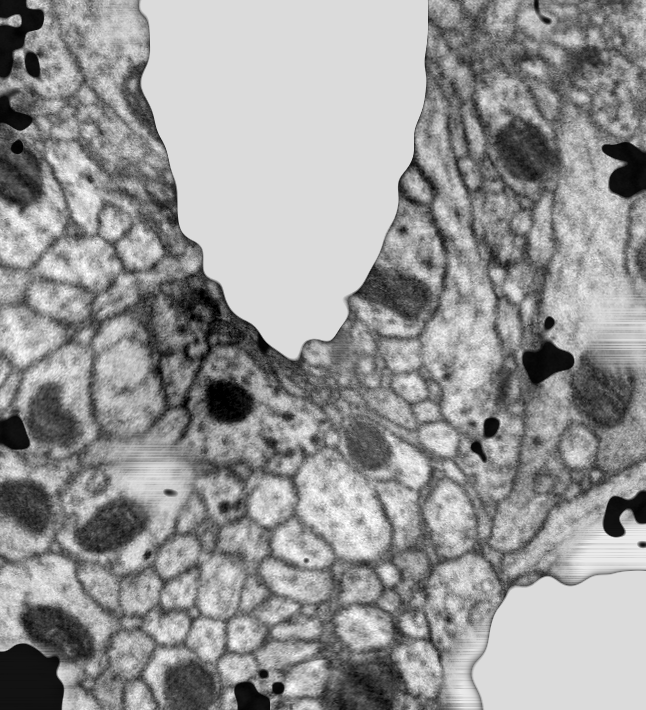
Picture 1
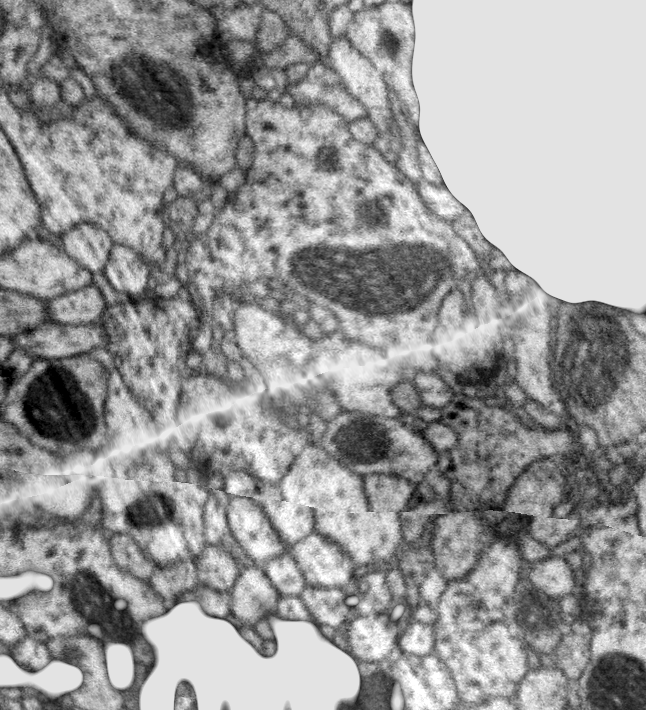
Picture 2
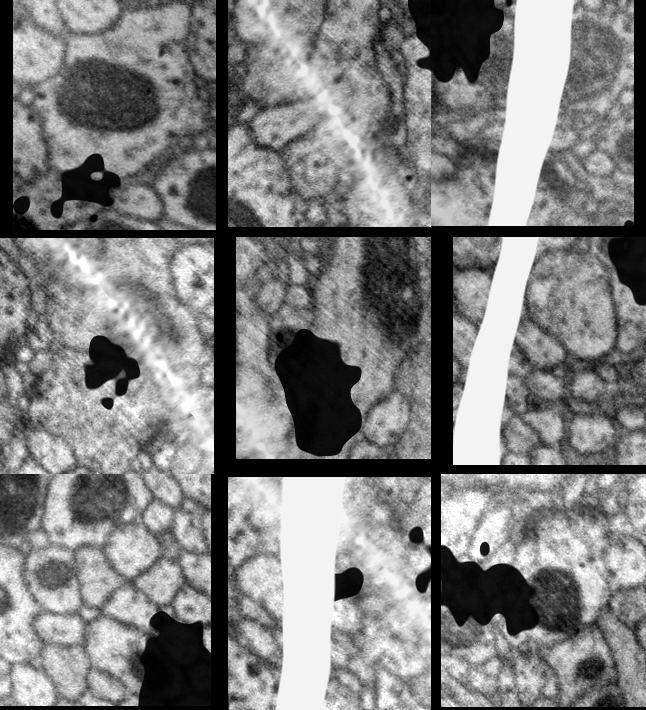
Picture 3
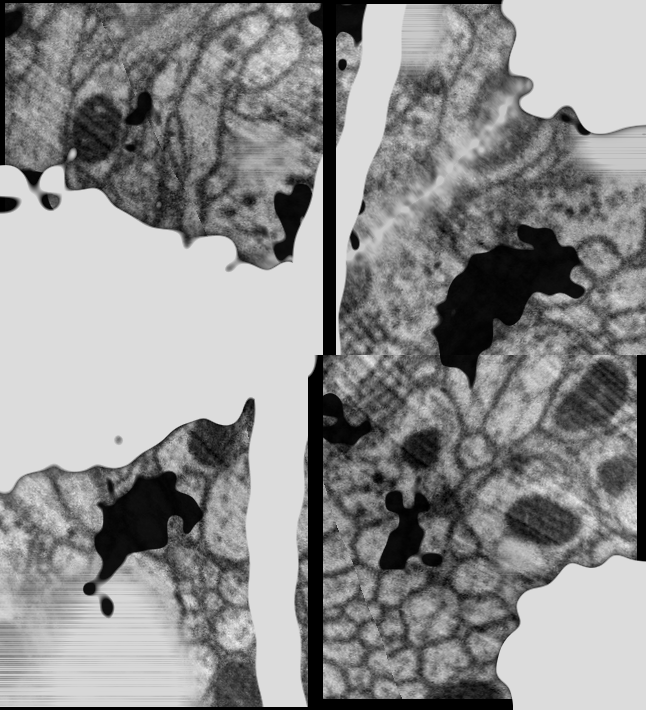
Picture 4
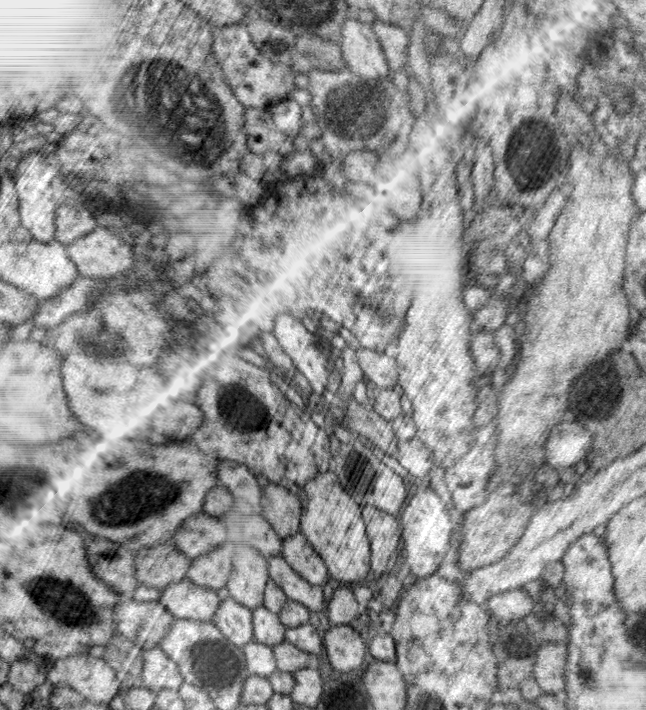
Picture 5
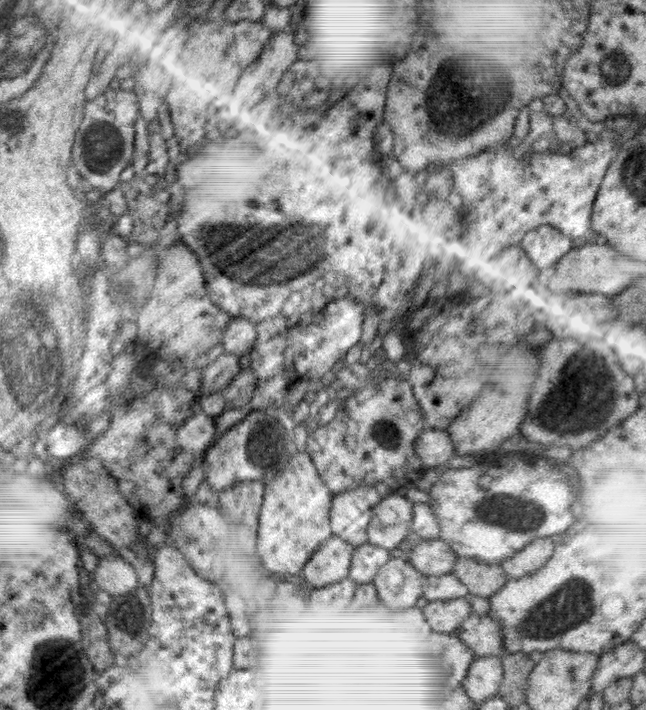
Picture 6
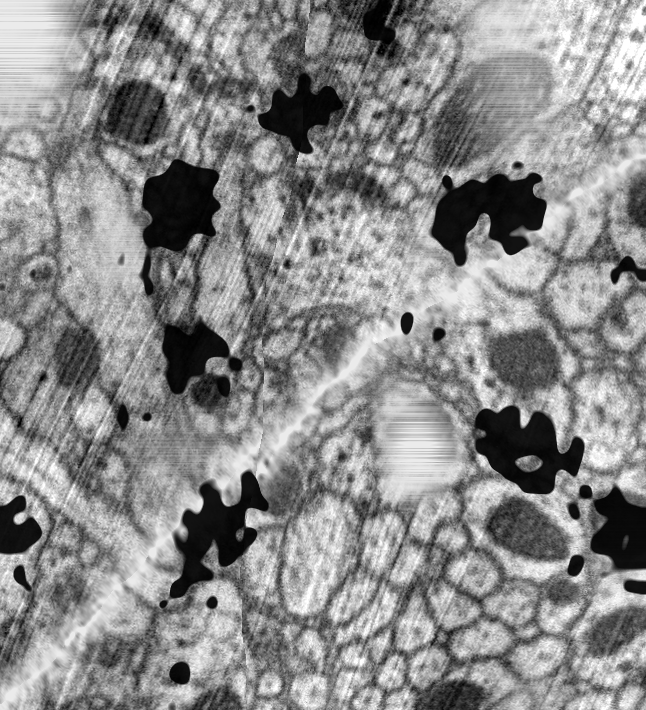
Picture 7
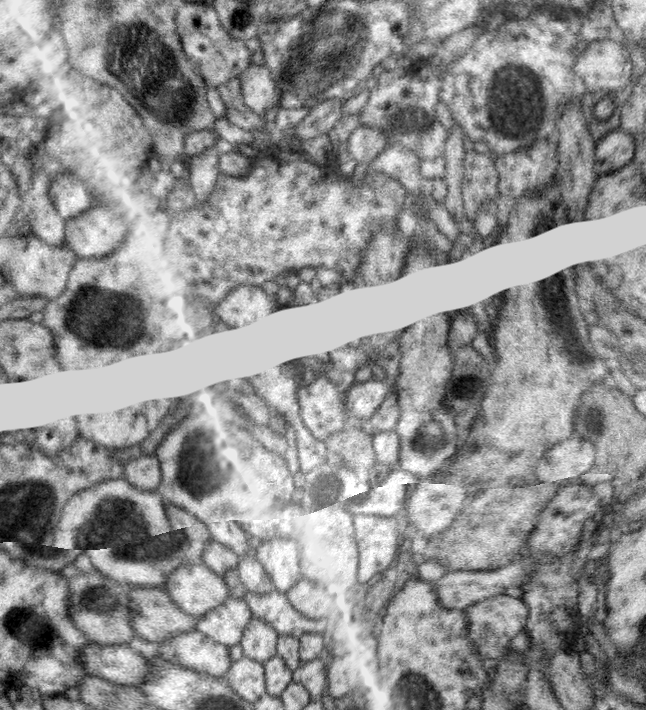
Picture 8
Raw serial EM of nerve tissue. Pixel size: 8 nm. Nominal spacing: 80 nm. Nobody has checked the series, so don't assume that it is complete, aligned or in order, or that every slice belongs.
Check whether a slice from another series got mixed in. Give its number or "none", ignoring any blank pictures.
none

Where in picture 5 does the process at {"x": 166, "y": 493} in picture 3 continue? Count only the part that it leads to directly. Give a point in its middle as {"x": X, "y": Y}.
{"x": 248, "y": 497}

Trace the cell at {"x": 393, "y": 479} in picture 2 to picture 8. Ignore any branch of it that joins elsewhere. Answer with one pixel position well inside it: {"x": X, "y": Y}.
{"x": 376, "y": 538}

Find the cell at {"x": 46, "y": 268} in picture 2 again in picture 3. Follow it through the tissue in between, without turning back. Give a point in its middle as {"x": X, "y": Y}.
{"x": 23, "y": 54}

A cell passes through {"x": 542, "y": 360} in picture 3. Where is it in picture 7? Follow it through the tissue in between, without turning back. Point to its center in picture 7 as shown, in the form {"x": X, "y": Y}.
{"x": 357, "y": 590}

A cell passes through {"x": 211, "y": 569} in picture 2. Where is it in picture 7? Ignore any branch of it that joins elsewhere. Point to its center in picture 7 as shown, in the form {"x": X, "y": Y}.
{"x": 474, "y": 571}

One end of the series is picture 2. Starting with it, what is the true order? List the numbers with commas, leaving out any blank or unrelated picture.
2, 6, 4, 1, 5, 7, 8, 3

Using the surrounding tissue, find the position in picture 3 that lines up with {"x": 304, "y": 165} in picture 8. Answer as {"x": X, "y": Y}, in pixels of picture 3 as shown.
{"x": 547, "y": 174}

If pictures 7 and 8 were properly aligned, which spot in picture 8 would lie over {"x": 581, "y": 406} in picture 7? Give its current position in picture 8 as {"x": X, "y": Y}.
{"x": 57, "y": 350}

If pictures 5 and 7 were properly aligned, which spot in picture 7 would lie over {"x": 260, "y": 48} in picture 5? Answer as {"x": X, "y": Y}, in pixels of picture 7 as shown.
{"x": 402, "y": 52}

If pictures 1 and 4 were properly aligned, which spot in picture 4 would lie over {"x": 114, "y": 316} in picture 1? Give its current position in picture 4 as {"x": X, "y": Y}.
{"x": 588, "y": 341}

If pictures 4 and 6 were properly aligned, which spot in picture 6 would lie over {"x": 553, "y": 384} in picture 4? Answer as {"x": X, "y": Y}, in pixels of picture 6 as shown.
{"x": 535, "y": 381}

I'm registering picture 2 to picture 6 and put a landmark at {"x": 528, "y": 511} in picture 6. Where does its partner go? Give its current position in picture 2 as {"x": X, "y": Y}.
{"x": 131, "y": 508}

